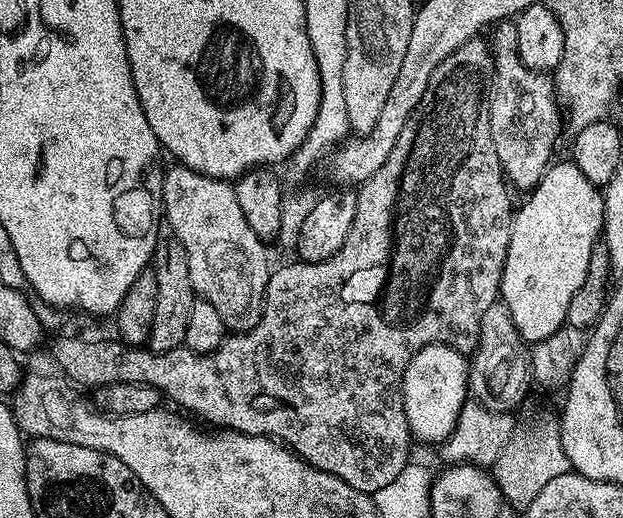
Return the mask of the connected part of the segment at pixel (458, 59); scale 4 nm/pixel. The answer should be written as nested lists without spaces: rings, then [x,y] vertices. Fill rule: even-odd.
[[[474,38],[465,42],[457,50],[453,50],[453,54],[449,54],[449,58],[445,58],[445,62],[441,62],[441,66],[437,66],[437,70],[433,70],[433,78],[429,78],[429,86],[425,90],[425,94],[421,98],[421,102],[413,110],[413,114],[409,118],[409,122],[405,122],[405,126],[401,130],[401,138],[397,138],[397,146],[393,146],[393,150],[389,154],[389,158],[385,158],[385,166],[381,166],[381,170],[377,170],[377,174],[373,174],[362,184],[358,185],[357,191],[359,197],[357,198],[357,214],[353,214],[353,227],[349,230],[349,238],[345,238],[345,246],[341,246],[341,250],[337,250],[337,254],[333,254],[333,258],[325,258],[325,262],[309,262],[304,264],[302,262],[294,262],[295,264],[287,264],[284,268],[279,268],[270,273],[267,278],[267,289],[263,295],[263,313],[257,322],[255,328],[251,328],[247,332],[236,332],[228,335],[221,342],[221,346],[217,346],[217,350],[212,352],[194,352],[189,350],[186,346],[180,346],[169,350],[168,352],[153,352],[144,350],[139,346],[132,346],[124,344],[118,338],[112,340],[82,340],[79,336],[63,336],[51,348],[51,356],[55,359],[55,364],[60,373],[66,379],[70,380],[72,384],[78,386],[83,390],[94,390],[96,388],[104,388],[107,384],[144,384],[145,386],[153,386],[159,389],[164,397],[167,396],[178,406],[184,413],[190,414],[192,417],[200,416],[203,420],[208,420],[208,425],[222,426],[224,429],[233,432],[243,432],[246,436],[270,436],[287,445],[291,451],[296,452],[308,464],[312,464],[314,468],[325,470],[329,474],[333,474],[337,478],[341,478],[343,482],[349,486],[353,486],[353,490],[364,494],[374,494],[381,490],[405,469],[411,456],[411,444],[413,445],[413,437],[411,435],[411,427],[407,421],[405,414],[405,406],[403,405],[403,375],[409,366],[409,362],[417,354],[417,350],[421,350],[430,344],[450,344],[451,347],[457,349],[464,354],[471,354],[475,351],[475,345],[479,343],[479,327],[481,326],[481,318],[485,314],[485,310],[489,310],[489,306],[493,306],[500,299],[499,287],[501,286],[501,274],[505,266],[505,254],[509,250],[509,234],[511,233],[511,217],[513,215],[513,203],[511,204],[512,193],[509,191],[509,181],[503,174],[503,167],[497,158],[497,150],[493,146],[493,134],[489,130],[489,114],[487,113],[487,105],[485,103],[485,88],[483,92],[483,75],[488,75],[489,69],[492,67],[492,50],[489,47],[488,41],[483,38]]]

